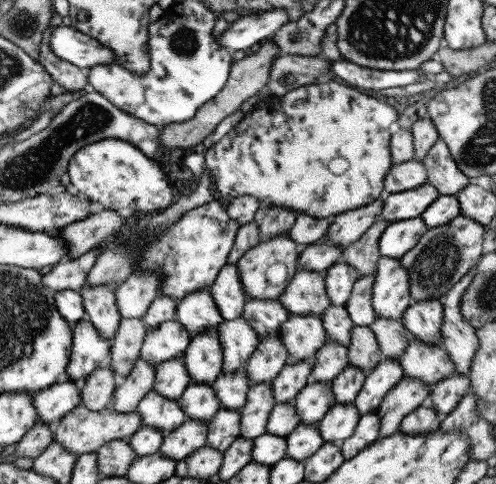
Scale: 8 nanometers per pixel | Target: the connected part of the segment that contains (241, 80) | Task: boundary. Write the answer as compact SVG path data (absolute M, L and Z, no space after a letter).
M267 39L257 44L254 49L247 51L240 60L231 62L223 88L210 101L202 104L193 117L185 122L166 124L159 128L158 141L165 155L174 149L190 148L200 142L207 142L211 132L222 118L229 116L235 110L240 110L239 106L242 102L263 90L268 81L269 67L277 56L277 46L273 44L273 40Z

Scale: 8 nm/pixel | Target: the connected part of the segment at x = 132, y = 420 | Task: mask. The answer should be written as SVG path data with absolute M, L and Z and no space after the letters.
M77 405L54 425L52 442L57 442L61 448L69 450L71 454L78 457L87 452L96 452L97 448L107 442L127 440L139 428L140 416L136 411L119 414L111 406L106 406L101 410L87 410L87 408Z

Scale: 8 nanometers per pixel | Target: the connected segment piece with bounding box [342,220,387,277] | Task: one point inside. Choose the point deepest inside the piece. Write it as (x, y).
(362, 254)

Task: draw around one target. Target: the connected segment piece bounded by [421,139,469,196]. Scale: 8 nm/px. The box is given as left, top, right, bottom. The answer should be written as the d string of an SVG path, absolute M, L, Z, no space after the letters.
M438 139L421 160L426 171L427 183L441 196L451 196L469 185L467 176L457 169L443 141Z

